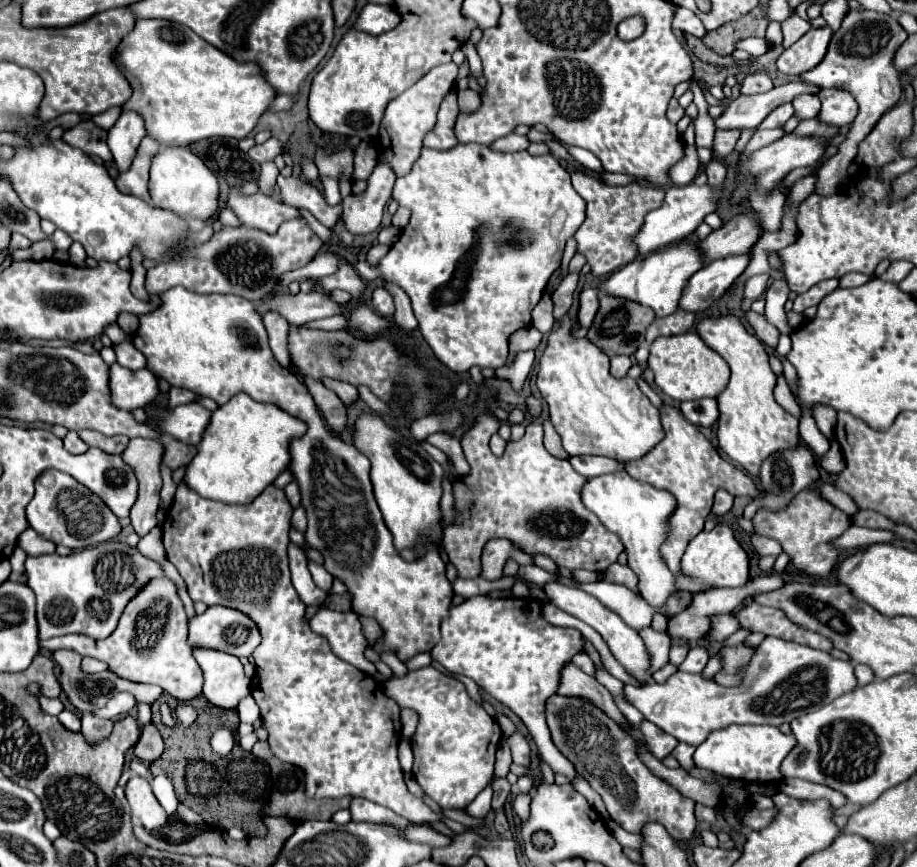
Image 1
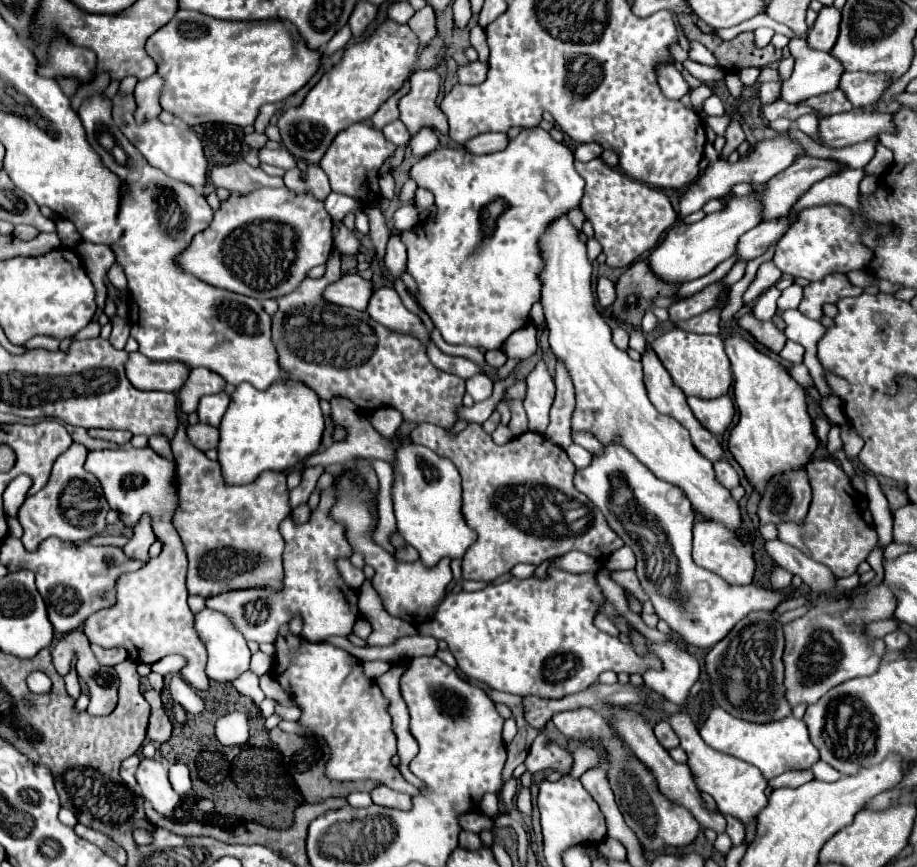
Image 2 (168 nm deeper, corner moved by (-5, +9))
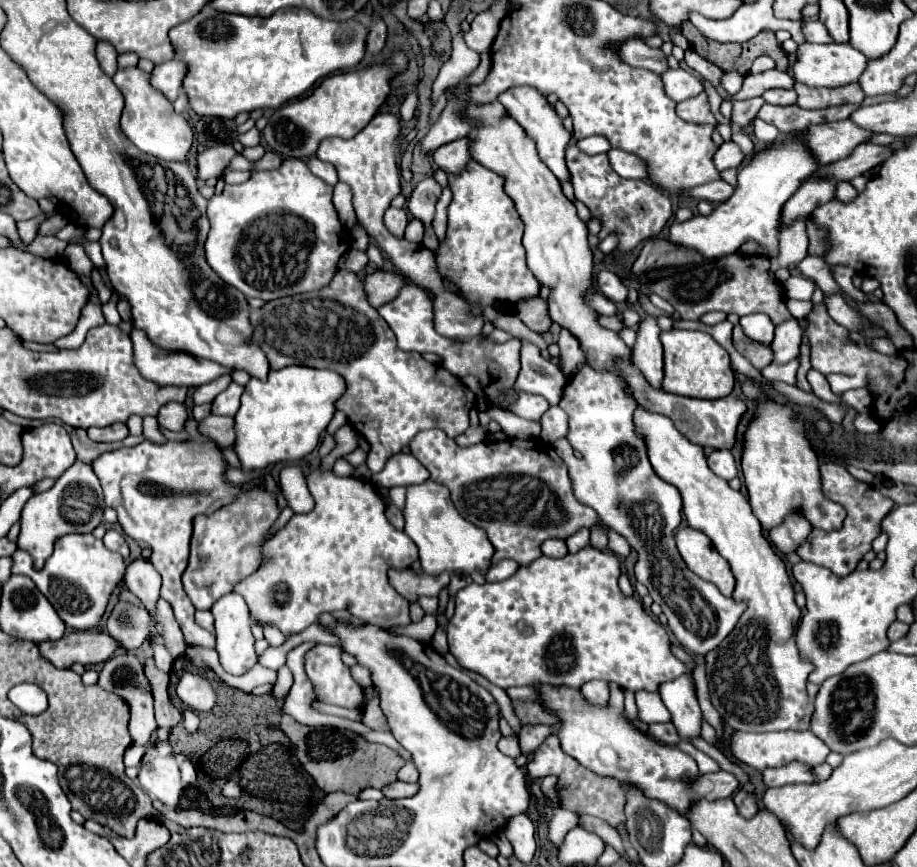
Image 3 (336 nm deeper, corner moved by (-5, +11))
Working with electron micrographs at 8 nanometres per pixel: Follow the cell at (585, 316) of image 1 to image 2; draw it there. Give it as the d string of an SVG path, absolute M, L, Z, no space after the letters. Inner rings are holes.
M598 278L598 284L596 284L596 296L598 296L598 302L602 308L608 308L612 302L614 302L614 296L616 296L616 288L614 288L614 282L610 282L608 278Z

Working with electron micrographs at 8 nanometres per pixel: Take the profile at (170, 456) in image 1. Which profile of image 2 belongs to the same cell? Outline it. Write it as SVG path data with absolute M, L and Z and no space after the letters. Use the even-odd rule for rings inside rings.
M194 424L194 426L188 426L188 436L192 440L192 444L200 450L210 450L210 448L216 448L218 446L218 428L216 426L210 426L210 424Z

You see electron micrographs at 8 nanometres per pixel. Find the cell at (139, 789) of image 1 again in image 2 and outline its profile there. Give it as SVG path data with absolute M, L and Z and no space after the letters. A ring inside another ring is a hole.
M142 758L138 772L136 772L136 780L142 788L144 800L148 800L156 812L170 816L172 810L178 806L180 796L172 790L166 764L158 758Z

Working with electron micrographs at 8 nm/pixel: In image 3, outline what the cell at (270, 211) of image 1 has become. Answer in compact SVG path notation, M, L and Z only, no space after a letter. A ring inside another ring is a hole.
M218 144L218 146L212 146L200 152L198 154L198 176L202 180L222 176L236 154L238 152L230 144Z

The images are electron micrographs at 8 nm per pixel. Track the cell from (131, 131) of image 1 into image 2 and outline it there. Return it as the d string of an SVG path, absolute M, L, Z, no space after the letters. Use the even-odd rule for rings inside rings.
M154 74L146 80L140 80L136 84L134 96L136 96L136 104L138 104L138 110L136 110L138 122L156 118L162 112L162 106L158 104L158 98L162 96L162 84L164 84L164 80L158 74Z

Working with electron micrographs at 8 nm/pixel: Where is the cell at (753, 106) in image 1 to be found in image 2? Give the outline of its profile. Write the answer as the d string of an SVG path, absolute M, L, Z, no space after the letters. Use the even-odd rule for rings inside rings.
M790 40L790 54L794 56L792 76L782 84L782 100L802 102L838 88L844 72L842 62L830 52L818 52L806 40Z

